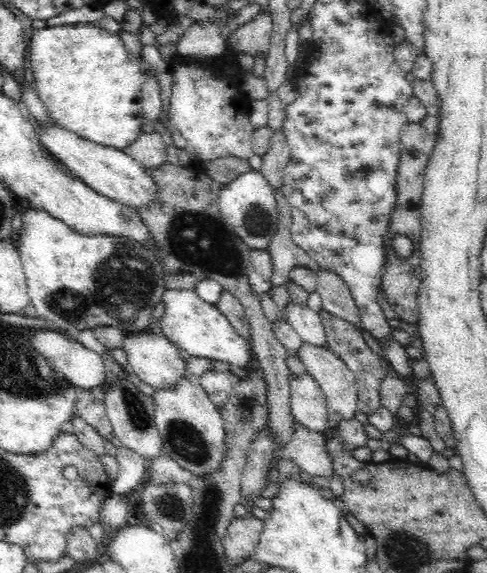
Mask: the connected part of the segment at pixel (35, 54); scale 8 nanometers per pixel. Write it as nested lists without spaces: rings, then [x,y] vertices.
[[[93,22],[75,23],[37,29],[27,44],[33,86],[57,126],[88,142],[120,150],[143,133],[141,89],[147,77],[118,35]]]

